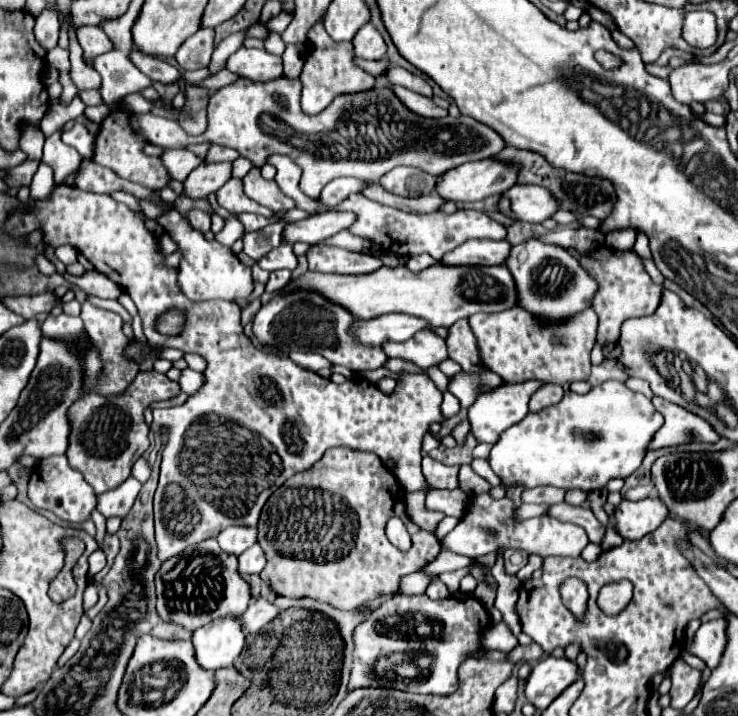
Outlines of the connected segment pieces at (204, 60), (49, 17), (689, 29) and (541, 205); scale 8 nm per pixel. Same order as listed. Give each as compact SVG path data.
M213 28L197 30L197 34L189 36L177 50L175 60L183 70L199 70L205 68L213 54Z
M49 2L49 6L37 16L37 24L35 24L35 36L41 42L41 46L45 46L47 50L55 48L59 40L59 28L61 28L61 20L57 12L57 4Z
M691 12L683 22L683 38L695 48L709 48L715 40L713 14L711 12Z
M515 184L511 190L501 194L499 212L531 224L539 224L557 212L557 202L549 190L531 184Z

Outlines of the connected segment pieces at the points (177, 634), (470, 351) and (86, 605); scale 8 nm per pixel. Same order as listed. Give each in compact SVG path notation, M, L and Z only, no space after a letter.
M161 622L151 630L153 638L161 638L161 640L191 640L191 632L183 630L181 626L175 626L171 622Z
M459 320L449 328L449 338L447 338L447 350L449 358L461 364L463 370L467 372L485 372L479 360L477 344L473 338L473 332L467 324L467 320Z
M89 584L83 593L83 609L87 611L93 607L98 600L98 586Z

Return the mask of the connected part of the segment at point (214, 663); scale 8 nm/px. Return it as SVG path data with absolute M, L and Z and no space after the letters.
M219 618L193 632L193 648L197 664L205 670L219 670L231 666L241 654L245 634L239 618Z

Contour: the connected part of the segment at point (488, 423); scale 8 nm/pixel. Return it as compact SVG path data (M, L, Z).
M529 380L529 382L517 384L501 384L497 388L491 388L487 392L483 392L477 402L469 408L469 424L471 424L471 434L477 438L477 442L497 442L499 434L517 424L525 414L527 414L527 402L531 398L531 394L541 386L541 382Z

